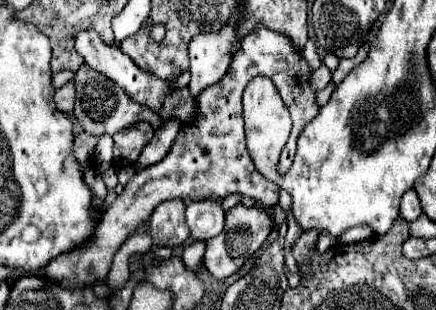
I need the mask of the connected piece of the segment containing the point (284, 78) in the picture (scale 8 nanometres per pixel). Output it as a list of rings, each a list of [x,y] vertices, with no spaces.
[[[257,23],[253,33],[243,37],[239,51],[233,55],[229,65],[229,73],[213,87],[205,89],[197,97],[197,117],[193,123],[183,125],[181,133],[177,135],[169,155],[163,161],[145,167],[135,173],[135,177],[125,185],[125,191],[117,195],[113,205],[105,209],[101,221],[93,229],[89,241],[73,251],[61,253],[55,257],[45,269],[43,277],[55,279],[65,287],[85,287],[87,283],[93,285],[97,279],[105,279],[109,273],[113,255],[125,243],[125,239],[135,231],[141,221],[147,221],[153,209],[167,201],[167,199],[225,199],[231,193],[241,193],[253,197],[261,207],[273,207],[279,201],[279,187],[271,181],[265,181],[261,173],[257,173],[247,147],[245,147],[245,133],[243,133],[243,109],[241,109],[241,95],[245,85],[253,77],[269,77],[277,87],[281,99],[287,103],[293,119],[291,137],[283,149],[283,159],[279,165],[279,173],[287,173],[293,163],[293,153],[297,145],[297,137],[301,129],[317,115],[319,107],[315,105],[315,93],[309,89],[309,75],[311,69],[303,59],[301,51],[293,49],[293,43],[281,33],[273,33],[263,23]]]

